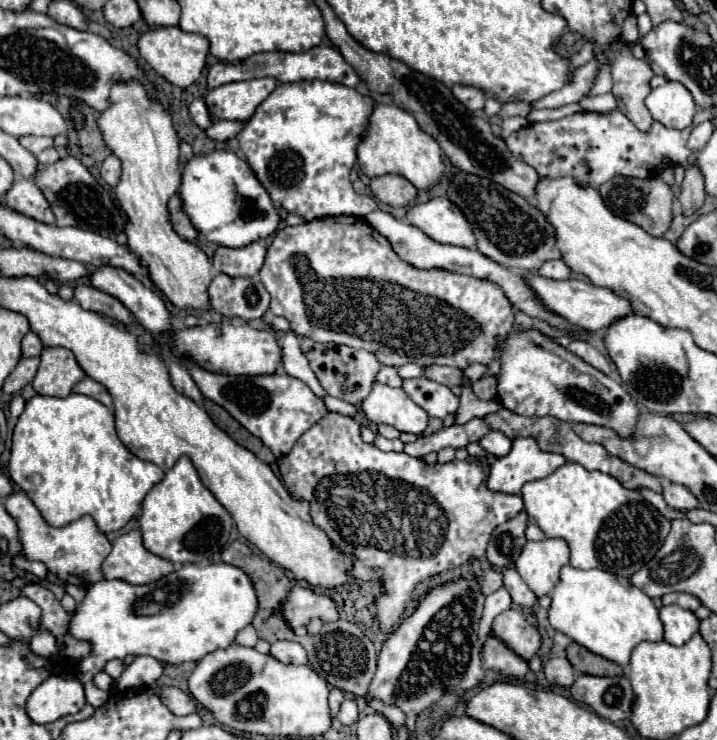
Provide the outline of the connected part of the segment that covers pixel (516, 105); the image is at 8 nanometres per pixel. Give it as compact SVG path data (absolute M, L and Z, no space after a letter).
M515 100L515 102L503 104L499 116L501 116L501 118L509 118L509 116L521 116L521 118L527 118L529 112L531 112L531 104L529 104L529 102Z

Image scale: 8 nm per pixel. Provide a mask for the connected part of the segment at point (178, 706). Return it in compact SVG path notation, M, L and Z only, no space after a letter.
M161 686L161 698L163 702L169 706L169 710L177 716L187 716L191 712L195 712L195 704L193 700L183 694L179 688L173 688L173 686Z

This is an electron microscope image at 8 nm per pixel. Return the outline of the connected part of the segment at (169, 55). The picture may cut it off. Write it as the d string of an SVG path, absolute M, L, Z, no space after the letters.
M151 28L139 38L137 46L141 56L153 66L153 70L179 88L189 88L201 76L209 54L209 40L205 36L185 34L179 28Z

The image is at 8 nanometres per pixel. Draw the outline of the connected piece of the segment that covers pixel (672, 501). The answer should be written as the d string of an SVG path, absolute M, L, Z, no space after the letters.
M665 484L665 488L663 488L663 498L665 498L665 502L667 502L671 508L683 510L683 512L693 510L693 508L699 506L697 498L695 498L685 486L681 486L681 484Z

